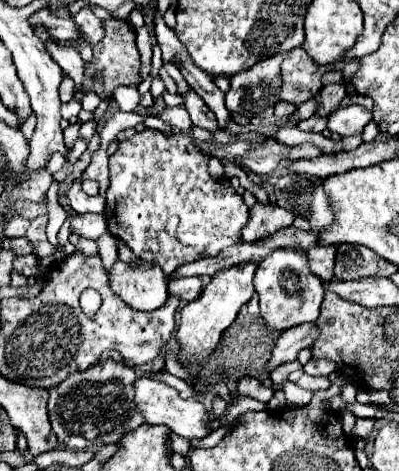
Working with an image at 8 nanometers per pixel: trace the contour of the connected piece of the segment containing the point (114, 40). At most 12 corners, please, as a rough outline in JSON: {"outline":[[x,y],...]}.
{"outline":[[125,19],[103,21],[105,37],[85,63],[83,91],[101,75],[105,95],[141,83],[141,53]]}

